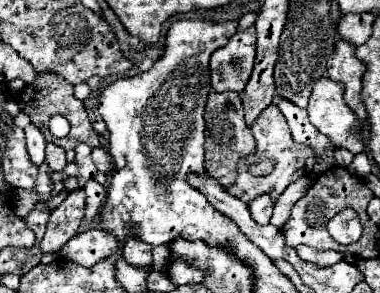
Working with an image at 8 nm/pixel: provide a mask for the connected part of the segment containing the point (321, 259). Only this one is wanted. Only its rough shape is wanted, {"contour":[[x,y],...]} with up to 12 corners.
{"contour":[[298,245],[300,259],[330,267],[342,261],[338,251],[316,251]]}

